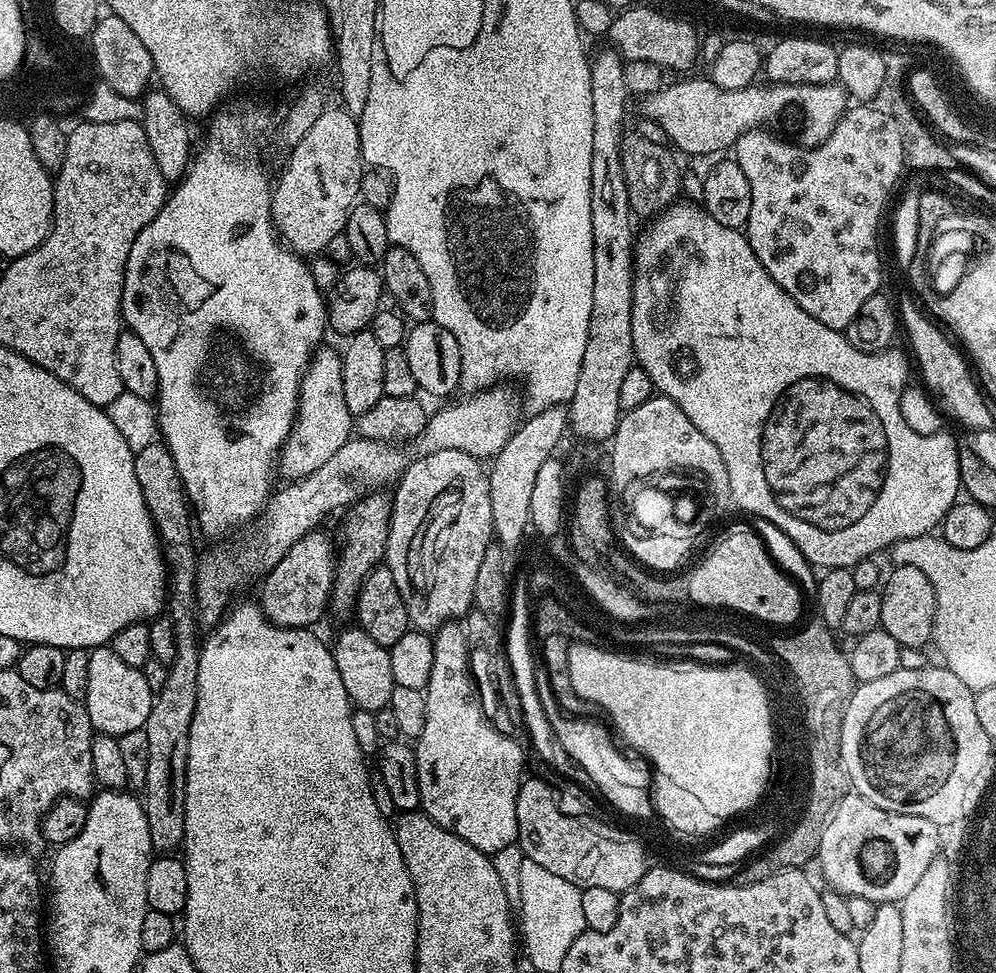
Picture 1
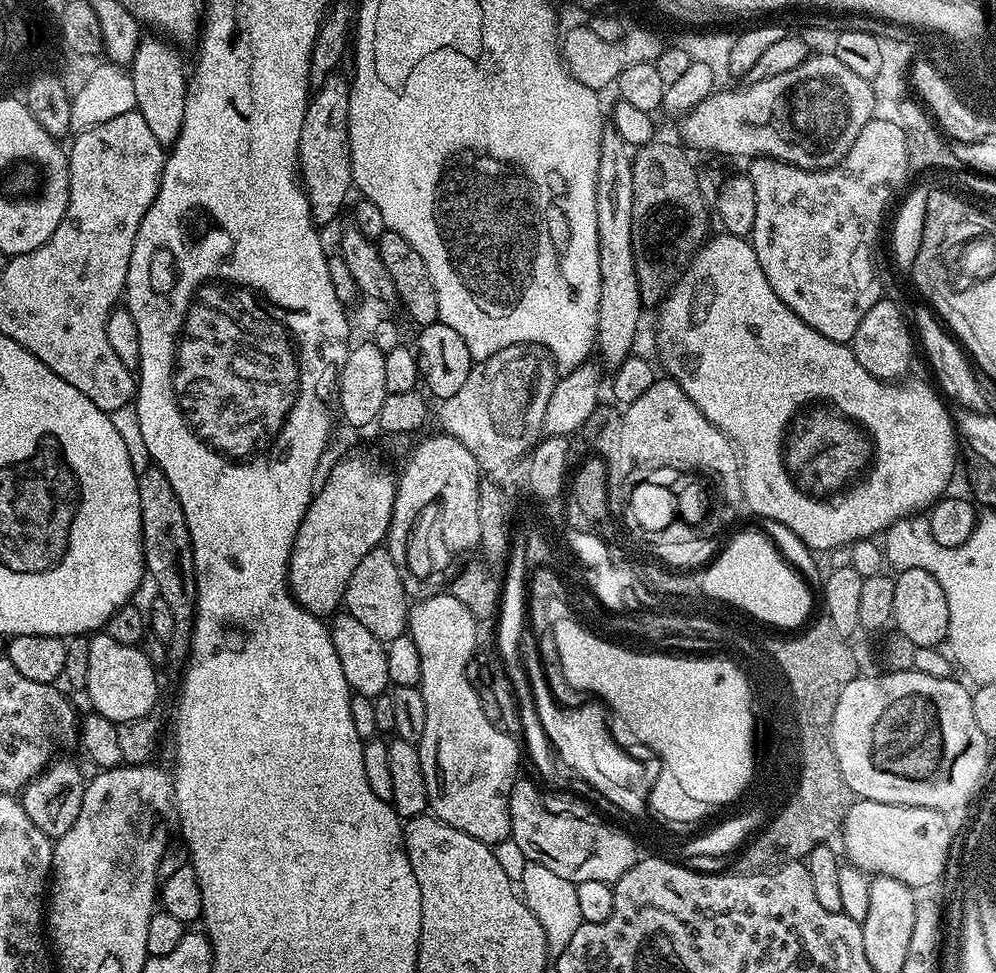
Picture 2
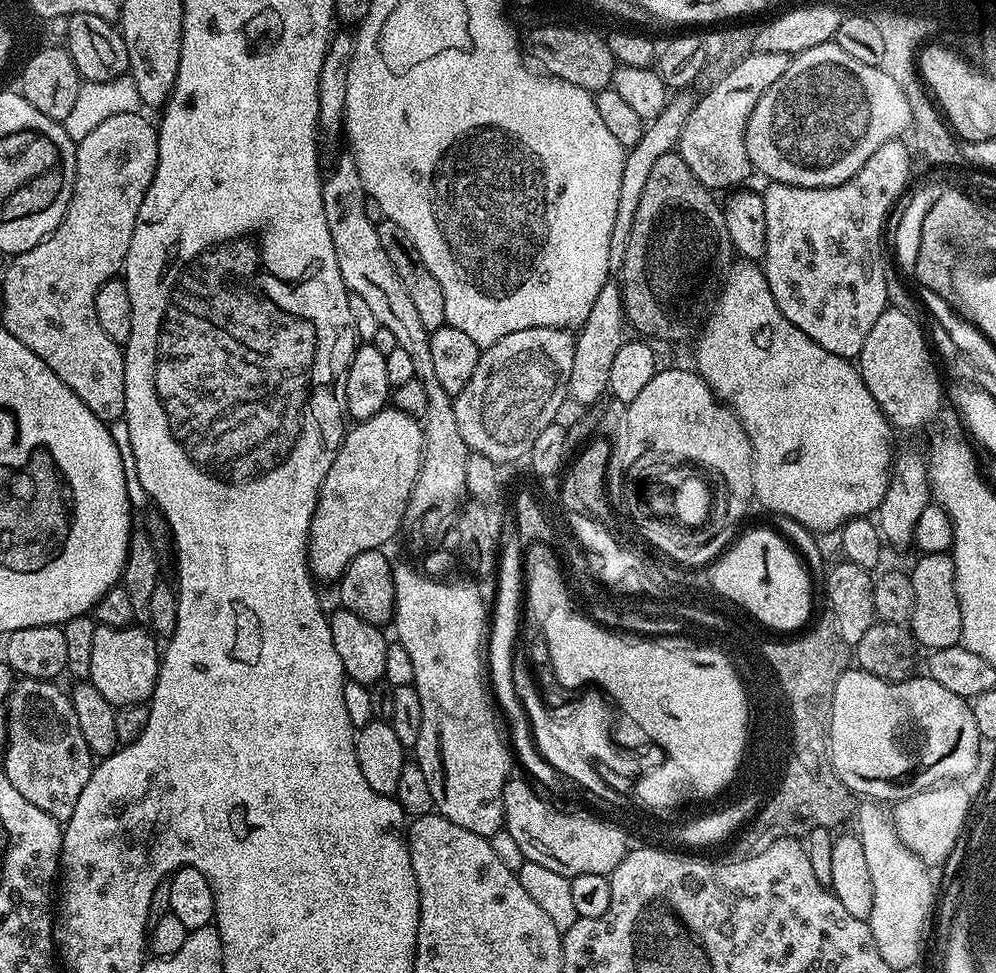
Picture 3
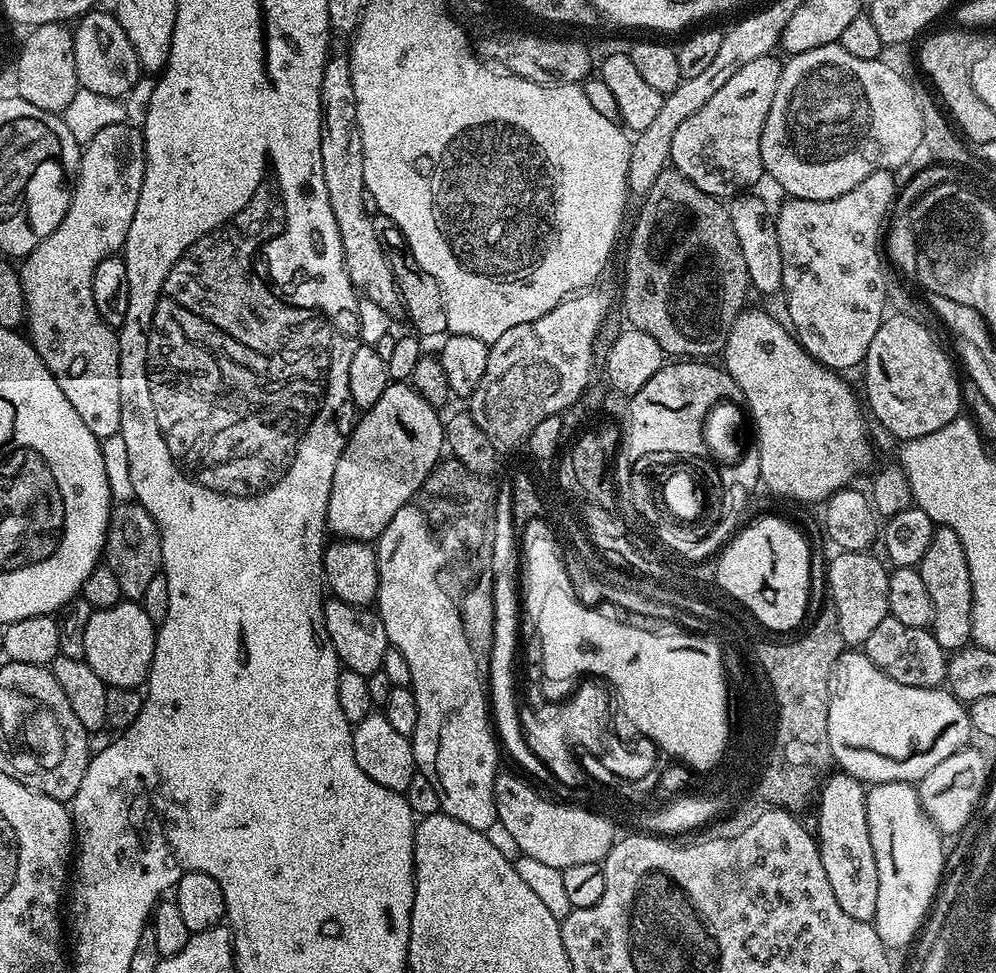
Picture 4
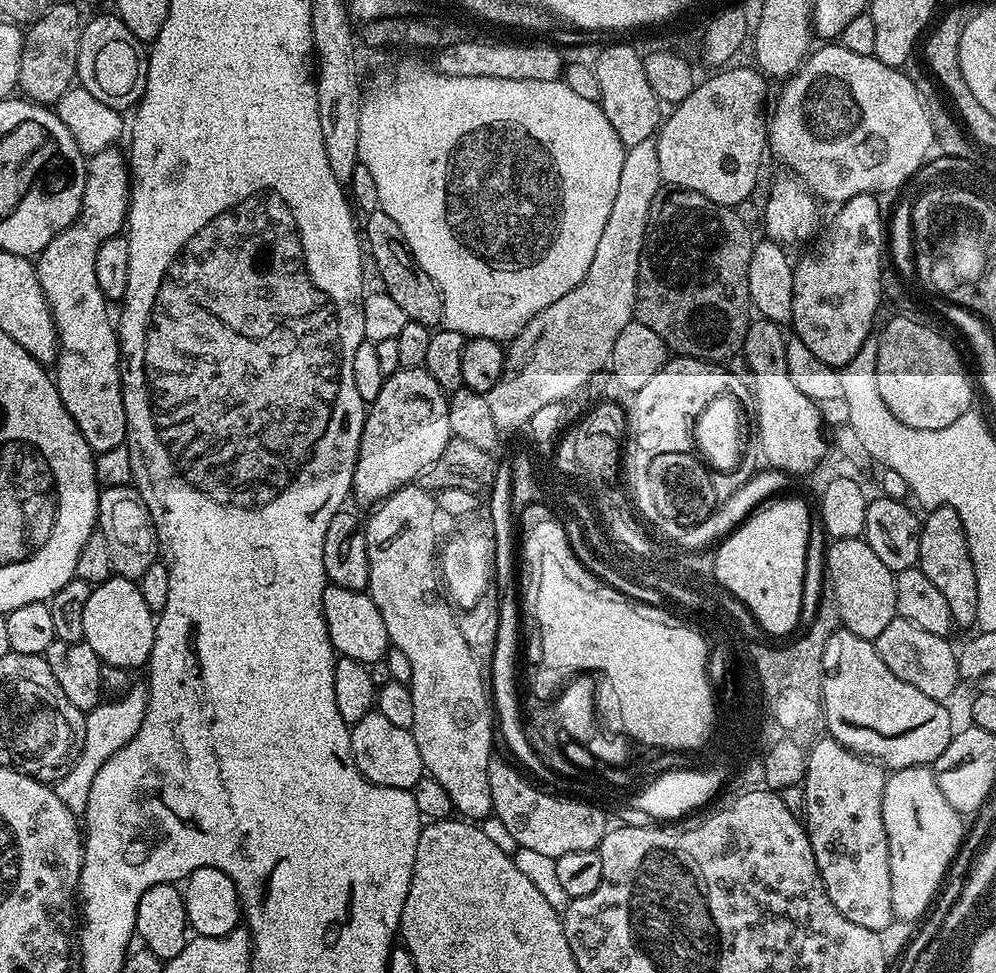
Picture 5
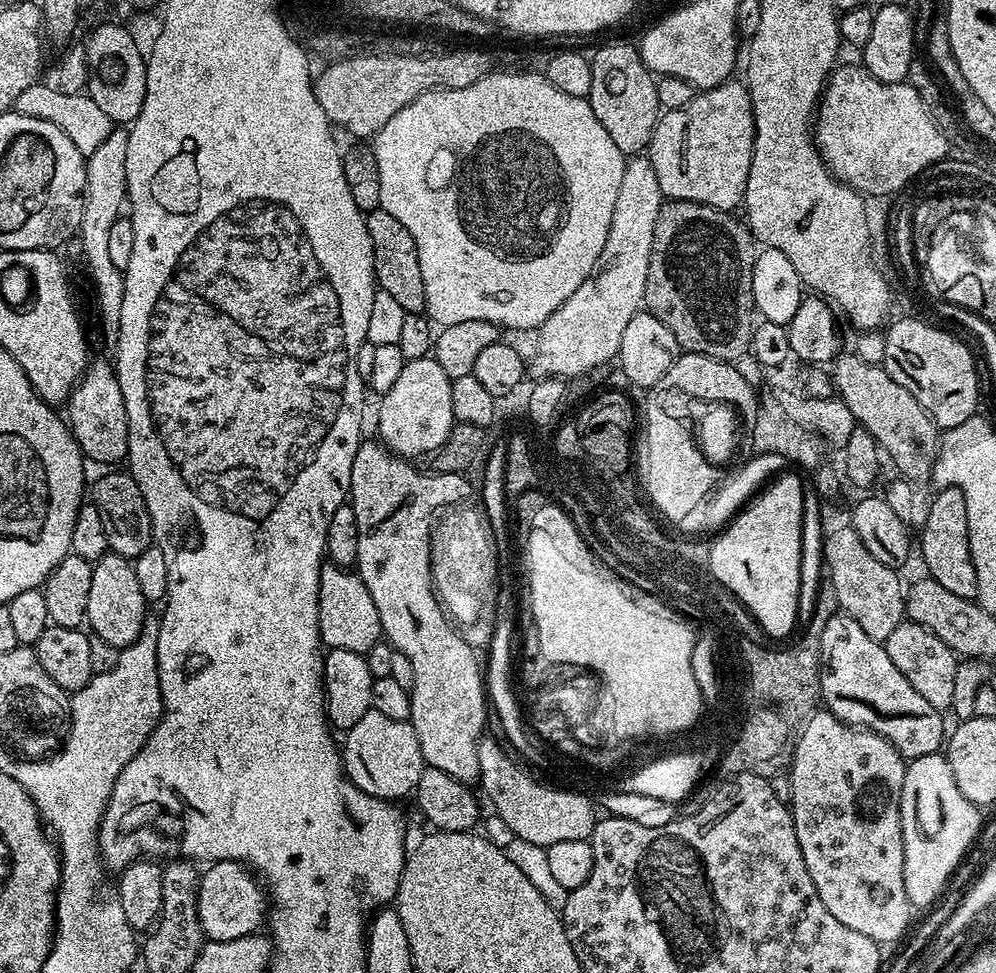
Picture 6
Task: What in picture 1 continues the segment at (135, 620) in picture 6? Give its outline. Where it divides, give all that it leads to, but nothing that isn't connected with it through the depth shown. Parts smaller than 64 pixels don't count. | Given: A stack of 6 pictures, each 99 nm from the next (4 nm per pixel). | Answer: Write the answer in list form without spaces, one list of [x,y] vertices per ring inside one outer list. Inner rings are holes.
[[[110,646],[93,648],[89,651],[88,657],[90,658],[90,686],[86,686],[86,694],[82,702],[90,714],[93,729],[99,735],[114,737],[143,729],[154,699],[154,688],[148,685],[147,678],[143,676],[145,673],[134,666],[126,666],[126,662],[122,662],[122,658],[118,658],[118,654],[114,654],[114,650]]]

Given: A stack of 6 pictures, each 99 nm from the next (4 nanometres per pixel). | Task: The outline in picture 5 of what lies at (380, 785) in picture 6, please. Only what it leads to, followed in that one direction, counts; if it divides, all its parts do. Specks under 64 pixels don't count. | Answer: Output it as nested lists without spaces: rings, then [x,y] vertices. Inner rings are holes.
[[[370,711],[366,718],[351,725],[350,746],[358,770],[370,782],[397,790],[411,790],[425,775],[422,754],[418,754],[418,742],[414,742],[411,731],[402,726],[393,726],[378,711]]]

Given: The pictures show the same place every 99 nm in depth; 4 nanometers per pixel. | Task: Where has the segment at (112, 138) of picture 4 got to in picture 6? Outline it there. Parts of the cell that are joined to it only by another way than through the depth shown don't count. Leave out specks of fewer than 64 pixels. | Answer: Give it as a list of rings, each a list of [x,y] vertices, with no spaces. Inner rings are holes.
[[[93,359],[84,369],[80,383],[73,388],[66,401],[66,423],[72,437],[76,439],[76,445],[85,456],[94,458],[94,462],[106,462],[109,466],[116,466],[119,462],[127,461],[128,458],[128,419],[126,418],[126,402],[122,398],[122,386],[116,377],[116,369],[111,363],[104,360]]]

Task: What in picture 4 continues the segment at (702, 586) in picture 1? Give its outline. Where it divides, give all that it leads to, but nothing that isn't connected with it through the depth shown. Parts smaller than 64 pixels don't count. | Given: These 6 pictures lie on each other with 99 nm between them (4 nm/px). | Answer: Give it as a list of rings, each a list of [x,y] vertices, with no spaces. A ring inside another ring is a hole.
[[[764,516],[753,524],[748,524],[744,529],[737,531],[729,539],[719,553],[720,558],[715,561],[715,566],[722,571],[725,590],[738,593],[738,600],[745,601],[752,613],[764,619],[761,629],[787,628],[799,629],[796,619],[798,610],[808,608],[808,589],[811,586],[811,556],[810,540],[803,536],[794,525],[780,516]]]

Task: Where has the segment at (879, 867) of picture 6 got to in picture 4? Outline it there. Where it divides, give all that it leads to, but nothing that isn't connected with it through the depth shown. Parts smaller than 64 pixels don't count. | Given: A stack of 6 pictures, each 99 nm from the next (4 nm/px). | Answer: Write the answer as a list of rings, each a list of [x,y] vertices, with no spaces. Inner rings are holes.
[[[836,770],[820,785],[820,808],[817,807],[814,813],[818,818],[815,837],[820,845],[822,866],[826,866],[826,878],[830,878],[838,906],[842,906],[850,918],[872,922],[878,910],[878,862],[874,862],[874,846],[870,846],[870,826],[866,822],[867,797],[861,781]]]

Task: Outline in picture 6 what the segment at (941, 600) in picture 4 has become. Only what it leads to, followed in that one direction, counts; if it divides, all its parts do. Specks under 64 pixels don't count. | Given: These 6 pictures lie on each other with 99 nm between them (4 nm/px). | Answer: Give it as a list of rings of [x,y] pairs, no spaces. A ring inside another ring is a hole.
[[[942,488],[937,496],[928,504],[928,513],[924,516],[924,525],[918,536],[918,556],[924,559],[928,567],[927,575],[938,586],[950,590],[950,594],[958,594],[958,598],[976,600],[978,578],[974,570],[974,558],[970,554],[970,534],[966,522],[966,498],[962,498],[962,490]]]

